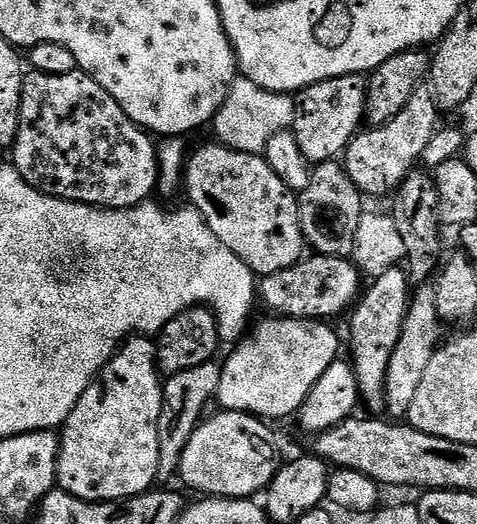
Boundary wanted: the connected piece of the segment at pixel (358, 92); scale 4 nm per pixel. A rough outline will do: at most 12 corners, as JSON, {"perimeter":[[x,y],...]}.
{"perimeter":[[368,78],[305,86],[294,133],[313,164],[339,159],[365,121]]}

